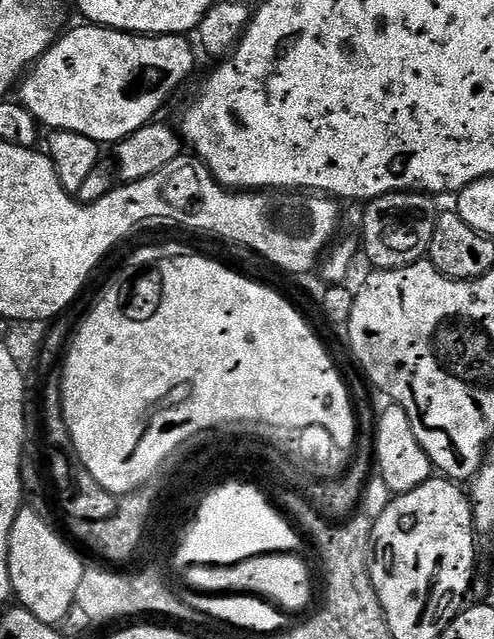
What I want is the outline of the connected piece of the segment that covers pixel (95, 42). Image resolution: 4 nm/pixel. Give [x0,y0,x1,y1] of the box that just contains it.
[17,26,196,145]

